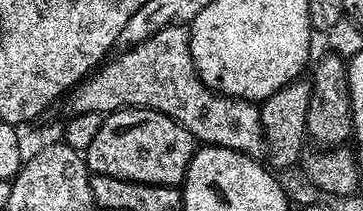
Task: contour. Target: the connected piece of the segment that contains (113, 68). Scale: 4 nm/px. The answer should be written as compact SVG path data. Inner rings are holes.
M184 25L163 28L152 34L147 40L143 40L138 46L130 46L122 51L122 54L114 53L88 77L73 87L67 98L73 114L99 113L106 115L112 111L126 108L157 110L178 122L183 128L187 128L187 132L191 132L191 136L198 143L231 148L235 152L250 156L260 155L266 149L258 107L252 102L246 102L243 98L228 98L227 95L214 90L213 87L201 83L191 56L189 31Z

